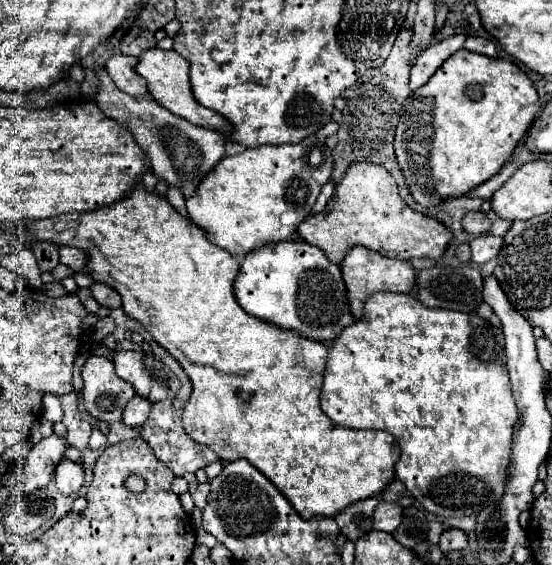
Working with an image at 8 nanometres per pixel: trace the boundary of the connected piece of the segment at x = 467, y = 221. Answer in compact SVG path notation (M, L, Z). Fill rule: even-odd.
M477 210L477 212L467 212L461 220L461 226L463 226L465 232L479 236L479 234L485 234L491 228L491 222L483 212Z

